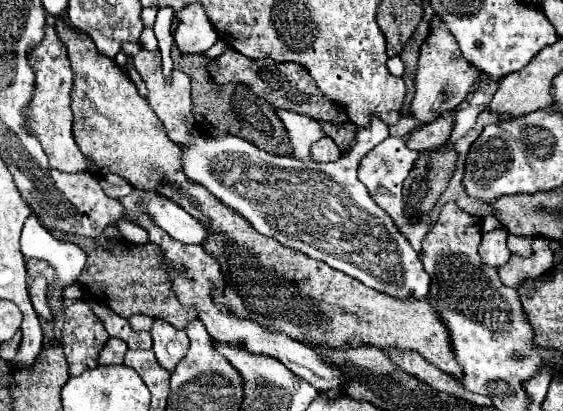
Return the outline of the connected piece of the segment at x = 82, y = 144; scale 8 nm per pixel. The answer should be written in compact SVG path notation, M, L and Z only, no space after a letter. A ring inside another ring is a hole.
M55 18L55 30L69 52L75 76L71 92L73 134L79 150L95 164L89 166L89 172L95 176L113 172L123 176L133 188L155 190L177 202L185 212L215 232L211 240L203 242L203 248L219 260L225 276L225 290L213 292L217 304L225 304L241 318L257 320L307 346L397 346L419 352L447 374L461 376L461 366L449 342L449 330L441 316L431 310L427 298L397 300L395 296L373 292L369 286L333 270L325 262L317 262L281 246L269 236L261 236L243 216L221 204L205 186L183 174L181 146L165 136L155 112L149 108L147 100L141 98L125 70L121 70L115 60L101 56L89 36L73 32L73 26L69 26L65 18Z

